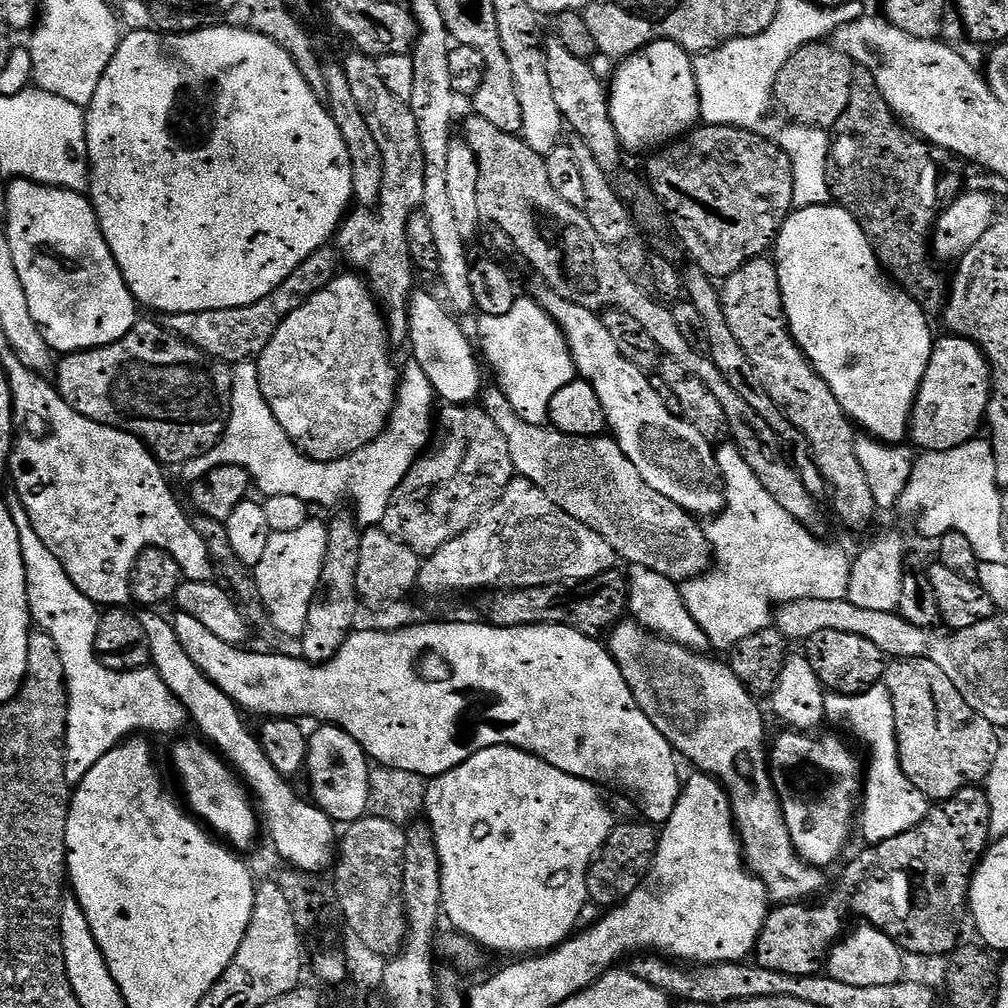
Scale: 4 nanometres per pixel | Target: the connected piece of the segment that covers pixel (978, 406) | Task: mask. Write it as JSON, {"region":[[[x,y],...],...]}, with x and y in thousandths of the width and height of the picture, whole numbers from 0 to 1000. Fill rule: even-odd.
{"region":[[[937,331],[934,337],[932,334],[926,340],[923,359],[919,363],[919,371],[915,375],[905,404],[903,437],[913,443],[914,449],[919,449],[946,446],[946,442],[954,442],[958,438],[969,436],[977,424],[983,394],[984,368],[980,365],[980,356],[977,355],[976,348],[958,335]]]}

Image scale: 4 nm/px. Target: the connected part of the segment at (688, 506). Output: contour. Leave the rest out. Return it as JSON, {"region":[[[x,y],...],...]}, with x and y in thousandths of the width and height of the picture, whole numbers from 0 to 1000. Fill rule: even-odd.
{"region":[[[543,284],[537,287],[534,293],[536,305],[560,330],[574,376],[580,377],[589,391],[593,391],[606,432],[613,442],[617,442],[617,450],[629,458],[633,470],[641,474],[641,482],[649,482],[653,490],[665,494],[665,498],[677,502],[677,506],[691,514],[705,514],[717,508],[718,475],[714,473],[714,463],[704,438],[696,435],[682,417],[661,407],[644,370],[617,355],[613,342],[605,336],[605,330],[592,311],[558,296]]]}

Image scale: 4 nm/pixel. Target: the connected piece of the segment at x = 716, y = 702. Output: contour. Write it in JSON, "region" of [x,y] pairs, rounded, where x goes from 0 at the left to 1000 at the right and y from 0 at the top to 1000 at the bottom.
{"region":[[[626,613],[616,615],[602,628],[601,642],[613,665],[617,665],[617,673],[621,673],[621,681],[625,681],[625,688],[629,688],[637,708],[653,720],[661,736],[665,736],[678,753],[680,750],[687,754],[691,767],[708,770],[717,778],[722,795],[726,797],[726,812],[741,864],[758,876],[763,894],[771,898],[788,897],[801,894],[801,889],[812,888],[817,881],[818,866],[810,858],[801,857],[790,845],[784,831],[764,765],[764,738],[761,733],[758,735],[758,710],[750,699],[753,698],[751,691],[726,668],[721,658],[713,659],[705,655],[705,650],[686,647],[681,641],[660,635]]]}

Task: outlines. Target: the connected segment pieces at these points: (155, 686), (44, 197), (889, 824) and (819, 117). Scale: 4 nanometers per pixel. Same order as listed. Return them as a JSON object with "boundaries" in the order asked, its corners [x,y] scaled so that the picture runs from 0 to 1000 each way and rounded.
{"boundaries":[[[[8,486],[3,489],[2,494],[6,498],[6,502],[10,506],[10,514],[14,514],[14,522],[18,522],[18,538],[22,538],[22,558],[26,562],[26,581],[28,582],[28,606],[32,608],[32,619],[41,627],[45,627],[54,635],[54,641],[58,641],[58,649],[62,655],[62,665],[63,666],[63,678],[67,681],[67,723],[63,729],[63,741],[65,743],[63,748],[63,759],[65,760],[65,776],[68,780],[74,780],[81,776],[81,772],[85,772],[85,768],[89,768],[89,763],[97,757],[97,752],[101,752],[105,748],[109,748],[109,744],[113,744],[116,738],[122,738],[124,734],[134,731],[142,722],[148,722],[151,726],[175,726],[178,722],[188,721],[187,705],[181,700],[181,696],[177,696],[177,692],[173,692],[169,688],[169,685],[165,681],[165,677],[161,677],[161,673],[155,667],[155,664],[146,661],[144,663],[133,664],[131,667],[114,667],[107,664],[99,656],[95,650],[94,635],[97,629],[100,608],[97,606],[97,600],[89,593],[85,593],[85,589],[81,589],[77,585],[77,581],[73,581],[73,577],[69,577],[69,573],[65,569],[65,565],[62,565],[62,558],[58,558],[58,554],[54,554],[54,550],[50,550],[50,546],[46,546],[46,538],[42,538],[42,534],[38,534],[38,530],[34,526],[34,522],[30,522],[30,510],[26,510],[26,502],[22,502],[22,494],[18,494],[18,490],[14,486]]],[[[13,178],[8,183],[8,223],[6,229],[10,240],[10,252],[14,252],[14,264],[18,268],[18,276],[22,276],[22,288],[26,288],[26,301],[30,304],[30,312],[34,319],[42,327],[42,335],[46,335],[48,344],[56,351],[66,351],[69,349],[84,349],[87,345],[100,345],[106,341],[112,341],[122,335],[123,332],[135,322],[137,316],[137,303],[131,294],[130,288],[125,284],[121,276],[121,268],[105,240],[105,236],[99,227],[99,221],[95,215],[95,209],[90,197],[86,193],[70,190],[64,187],[52,187],[49,183],[39,183],[33,179]]],[[[870,677],[858,687],[852,687],[846,690],[834,690],[825,688],[820,691],[819,702],[833,714],[838,714],[845,721],[845,726],[861,741],[861,758],[859,754],[859,773],[855,778],[855,805],[851,810],[851,821],[857,824],[862,838],[879,835],[879,831],[887,831],[915,815],[915,812],[921,806],[923,795],[916,790],[909,781],[899,772],[899,768],[893,759],[891,752],[891,736],[889,735],[889,721],[887,720],[887,696],[883,692],[881,683],[875,677]]],[[[803,42],[793,45],[780,65],[772,69],[766,93],[783,120],[799,123],[802,127],[825,129],[843,101],[846,74],[845,59],[838,52],[821,42]]]]}

